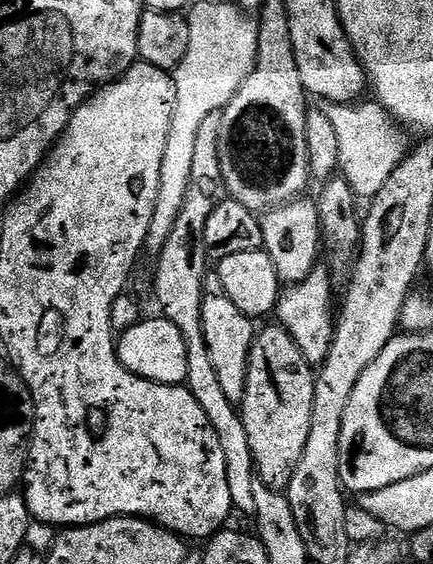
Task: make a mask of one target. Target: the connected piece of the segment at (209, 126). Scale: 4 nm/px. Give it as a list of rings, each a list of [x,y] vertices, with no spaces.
[[[213,112],[204,118],[200,130],[196,133],[196,146],[192,157],[192,176],[188,182],[188,194],[184,198],[182,213],[176,218],[172,226],[172,232],[168,234],[168,242],[164,242],[162,251],[157,253],[156,260],[158,265],[154,268],[154,300],[158,303],[161,315],[176,330],[180,330],[184,342],[188,348],[188,374],[186,375],[185,387],[200,402],[200,410],[208,414],[208,422],[212,422],[212,430],[216,430],[216,438],[220,438],[220,447],[224,450],[224,466],[228,470],[228,494],[232,494],[235,513],[243,512],[246,518],[253,517],[256,512],[255,493],[253,484],[256,481],[254,470],[254,459],[252,458],[252,446],[248,446],[248,430],[244,430],[241,411],[224,394],[219,380],[216,378],[216,370],[212,370],[212,358],[208,358],[208,348],[204,346],[204,334],[202,333],[202,319],[200,310],[202,309],[202,297],[206,294],[206,264],[208,257],[206,247],[202,239],[204,238],[204,226],[208,222],[208,214],[216,210],[218,203],[224,198],[226,187],[220,174],[220,150],[218,149],[218,117],[219,113]]]

